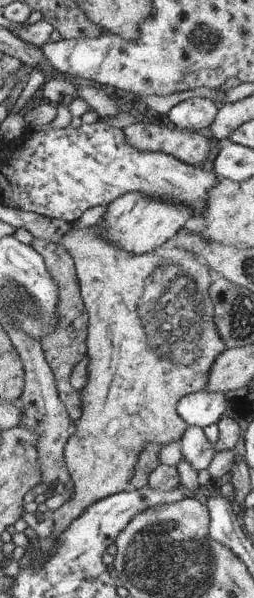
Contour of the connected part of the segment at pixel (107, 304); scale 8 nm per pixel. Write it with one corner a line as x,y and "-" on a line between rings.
98,224
83,227
82,225
70,229
68,233
64,233
60,237
60,243
68,255
72,257
74,263
74,271
76,273
77,282
79,285
80,297
82,303
87,311
87,337
85,339
88,357
88,365
86,366
87,381
85,386
79,391
78,399
80,399
80,412
79,417
74,421
74,433
70,435
63,447
64,452
64,467
68,471
68,477
70,477
70,497
60,507
54,509
51,512
52,531
50,536
58,537
78,515
82,515
82,511
86,507
90,507
92,503
99,499
104,499
109,495
123,492
130,489
130,479
134,475
134,465
136,465
136,459
140,455
140,451
148,445
148,443
156,443
158,447
168,445
168,443
179,441
182,437
182,433
188,425
186,421
176,413
176,403
189,393
196,393
197,391
205,391
206,381
208,381
208,371
214,363
214,358
220,355
225,350
224,343
220,341
215,331
214,323
212,322
213,305
208,297
208,287
210,287
211,280
214,276
209,267
203,263
198,257
189,251
177,248
171,244
165,244
148,253
142,253
142,255
134,255
134,253
126,253
120,247
112,245
110,241
102,239
100,235
100,227

